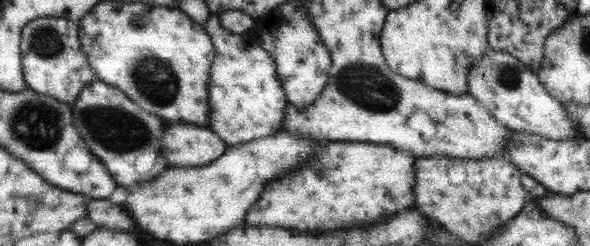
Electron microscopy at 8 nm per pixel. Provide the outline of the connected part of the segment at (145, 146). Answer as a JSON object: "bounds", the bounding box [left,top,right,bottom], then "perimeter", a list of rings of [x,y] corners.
{"bounds":[71,78,170,186],"perimeter":[[[97,78],[82,89],[74,106],[71,107],[71,112],[79,135],[94,156],[104,163],[118,186],[138,186],[142,182],[154,180],[170,167],[161,153],[161,140],[167,121],[140,108],[115,86],[110,86]]]}

